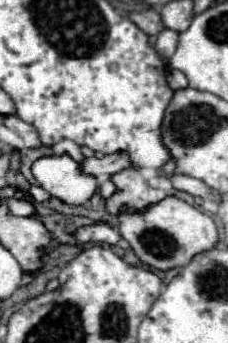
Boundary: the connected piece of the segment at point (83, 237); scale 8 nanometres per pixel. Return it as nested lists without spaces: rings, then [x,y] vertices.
[[[99,223],[99,225],[87,225],[87,227],[79,227],[71,233],[79,243],[109,243],[109,245],[115,245],[121,235],[105,225],[105,223]]]

